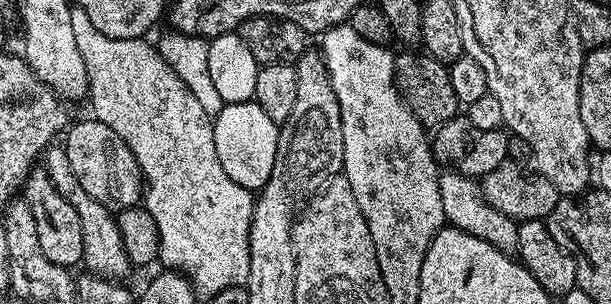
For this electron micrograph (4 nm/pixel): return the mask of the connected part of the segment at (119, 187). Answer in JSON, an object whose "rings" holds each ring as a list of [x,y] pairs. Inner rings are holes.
{"rings":[[[95,119],[80,121],[67,130],[68,142],[63,142],[70,166],[78,183],[82,183],[86,195],[94,195],[94,199],[105,201],[112,207],[136,207],[141,204],[142,194],[146,188],[140,165],[134,159],[130,147],[106,123]]]}

